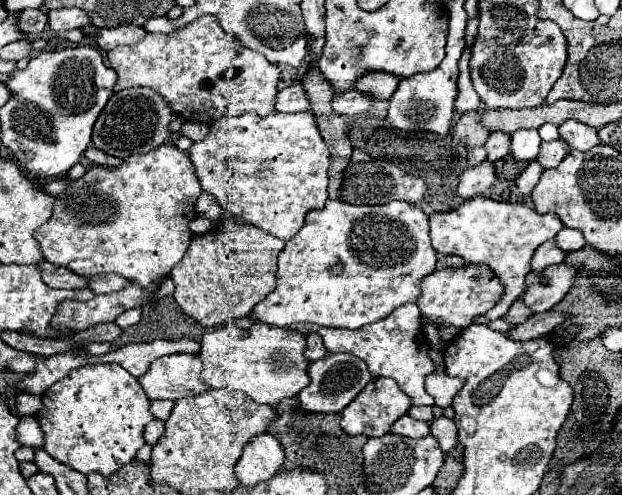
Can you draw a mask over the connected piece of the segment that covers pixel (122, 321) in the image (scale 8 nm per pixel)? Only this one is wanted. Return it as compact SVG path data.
M132 308L132 310L126 310L126 312L122 312L118 318L116 318L116 324L120 326L120 328L128 328L128 326L132 326L132 324L136 324L138 320L140 320L140 308Z

